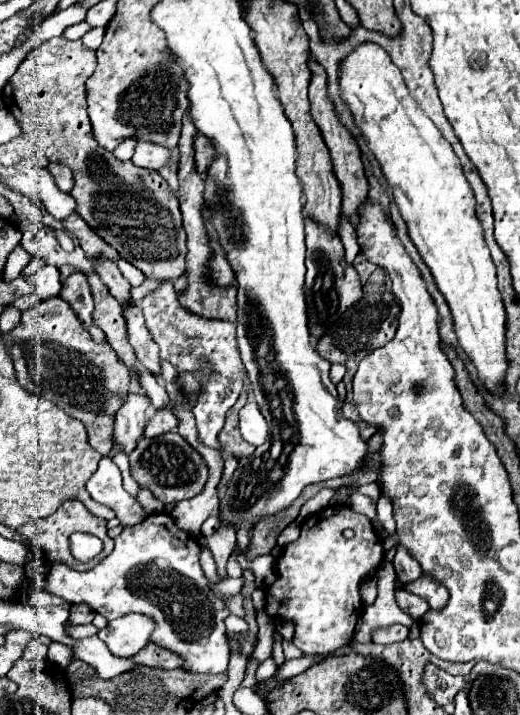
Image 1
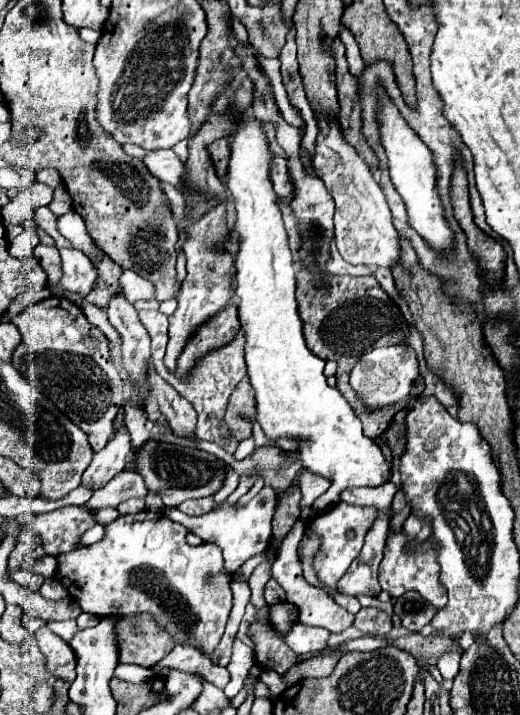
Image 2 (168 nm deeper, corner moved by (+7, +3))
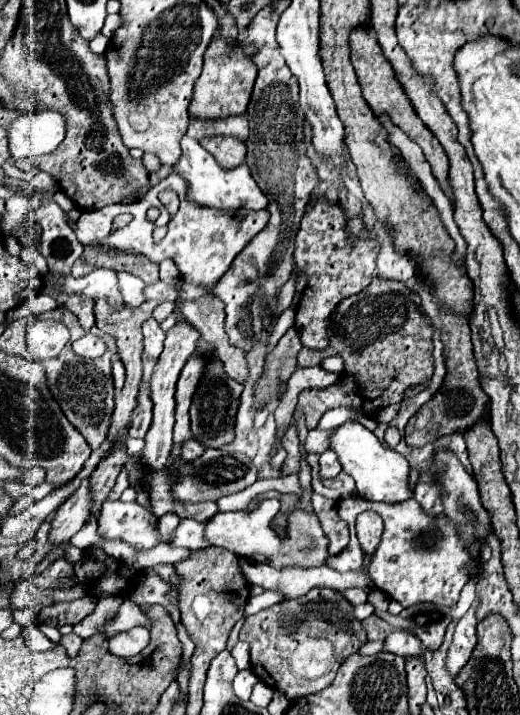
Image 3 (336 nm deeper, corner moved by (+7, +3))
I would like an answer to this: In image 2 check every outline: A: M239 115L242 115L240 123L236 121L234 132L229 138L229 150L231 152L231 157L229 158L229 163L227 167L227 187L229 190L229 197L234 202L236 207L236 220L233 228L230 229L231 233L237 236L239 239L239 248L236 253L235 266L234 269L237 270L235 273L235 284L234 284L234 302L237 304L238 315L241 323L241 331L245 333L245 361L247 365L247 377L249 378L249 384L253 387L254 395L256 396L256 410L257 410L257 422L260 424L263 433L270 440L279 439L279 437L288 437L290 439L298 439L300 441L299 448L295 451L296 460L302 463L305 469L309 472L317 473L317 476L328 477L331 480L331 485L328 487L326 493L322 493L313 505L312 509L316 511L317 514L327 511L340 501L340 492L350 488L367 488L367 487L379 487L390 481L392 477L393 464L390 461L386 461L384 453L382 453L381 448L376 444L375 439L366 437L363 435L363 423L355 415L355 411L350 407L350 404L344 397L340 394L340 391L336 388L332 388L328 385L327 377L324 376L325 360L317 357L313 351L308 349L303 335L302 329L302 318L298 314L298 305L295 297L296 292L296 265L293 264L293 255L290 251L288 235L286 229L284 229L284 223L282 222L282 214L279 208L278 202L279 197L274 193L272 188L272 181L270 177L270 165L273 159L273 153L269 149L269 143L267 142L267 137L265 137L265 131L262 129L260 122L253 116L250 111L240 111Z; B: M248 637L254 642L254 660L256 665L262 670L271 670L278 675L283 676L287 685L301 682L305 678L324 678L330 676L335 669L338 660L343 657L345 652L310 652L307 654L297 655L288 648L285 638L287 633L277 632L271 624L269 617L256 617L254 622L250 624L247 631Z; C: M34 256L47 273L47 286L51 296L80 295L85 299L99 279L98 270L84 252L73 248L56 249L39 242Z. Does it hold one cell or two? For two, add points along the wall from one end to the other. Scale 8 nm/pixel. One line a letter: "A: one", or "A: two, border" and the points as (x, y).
A: one
B: two, border (322, 654), (311, 656), (301, 663), (295, 664), (283, 676)
C: two, border (59, 250), (60, 275), (48, 287)

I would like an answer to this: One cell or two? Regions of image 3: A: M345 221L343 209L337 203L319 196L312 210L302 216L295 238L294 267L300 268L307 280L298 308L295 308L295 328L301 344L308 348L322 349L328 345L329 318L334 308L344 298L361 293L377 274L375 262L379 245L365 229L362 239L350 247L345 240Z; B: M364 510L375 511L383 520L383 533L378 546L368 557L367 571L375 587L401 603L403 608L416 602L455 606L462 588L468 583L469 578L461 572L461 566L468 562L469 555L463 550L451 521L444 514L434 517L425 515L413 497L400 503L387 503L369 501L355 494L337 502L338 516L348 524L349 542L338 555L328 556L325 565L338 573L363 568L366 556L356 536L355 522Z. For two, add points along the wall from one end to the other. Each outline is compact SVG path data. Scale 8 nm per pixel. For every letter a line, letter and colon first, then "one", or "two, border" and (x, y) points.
A: one
B: one

